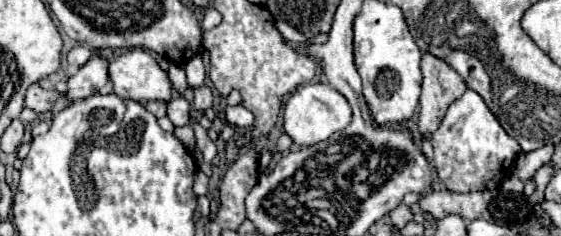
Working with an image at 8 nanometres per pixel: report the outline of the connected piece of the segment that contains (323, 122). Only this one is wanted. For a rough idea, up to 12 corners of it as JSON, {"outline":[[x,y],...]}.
{"outline":[[329,83],[301,85],[283,117],[293,143],[327,141],[351,123]]}

